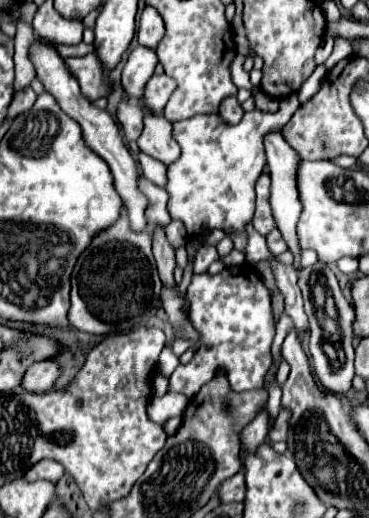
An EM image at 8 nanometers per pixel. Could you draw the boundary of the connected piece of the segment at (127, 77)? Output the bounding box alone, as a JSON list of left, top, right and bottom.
[122,45,158,101]

